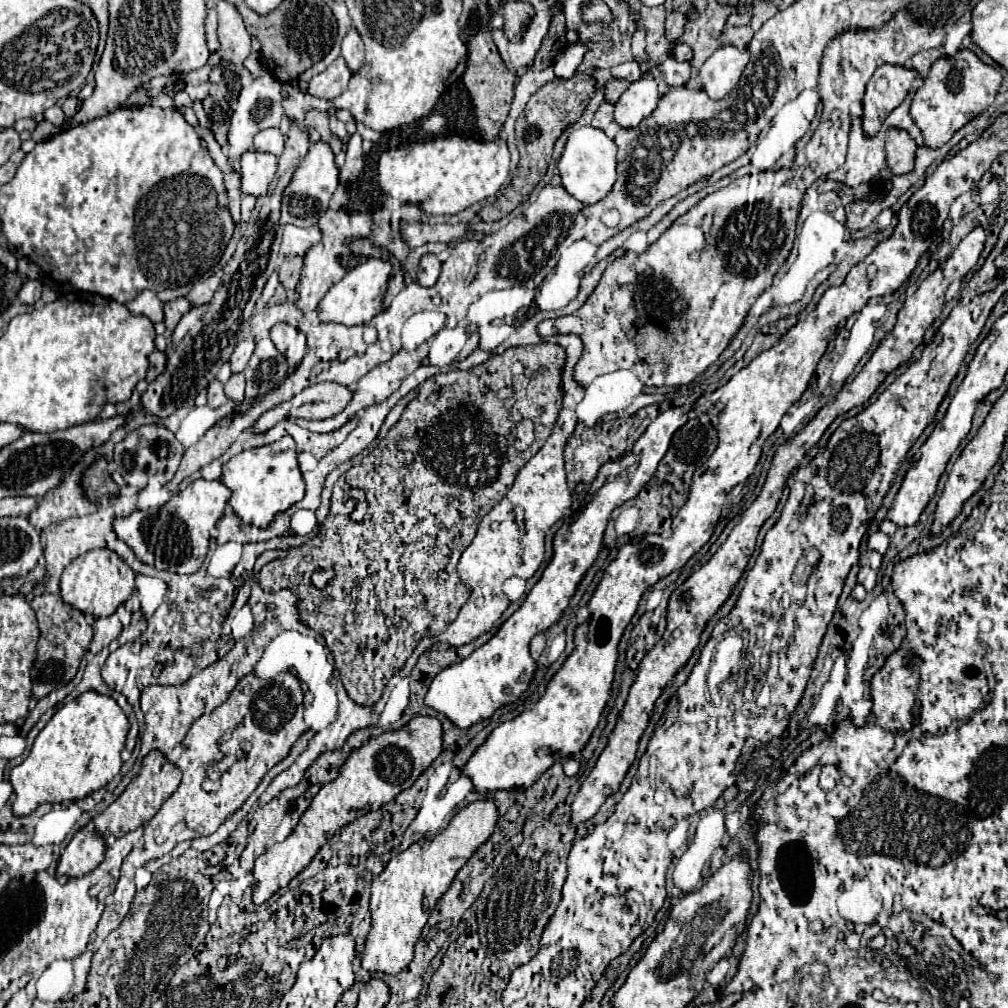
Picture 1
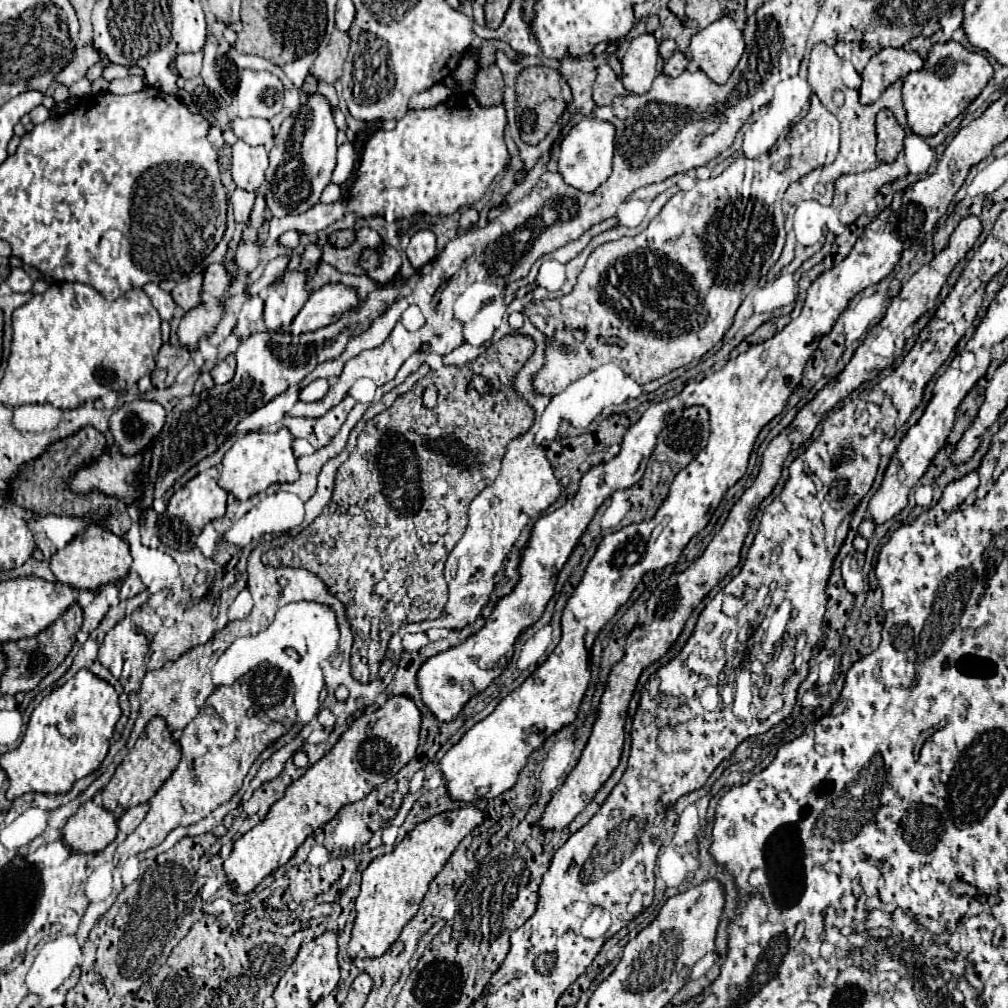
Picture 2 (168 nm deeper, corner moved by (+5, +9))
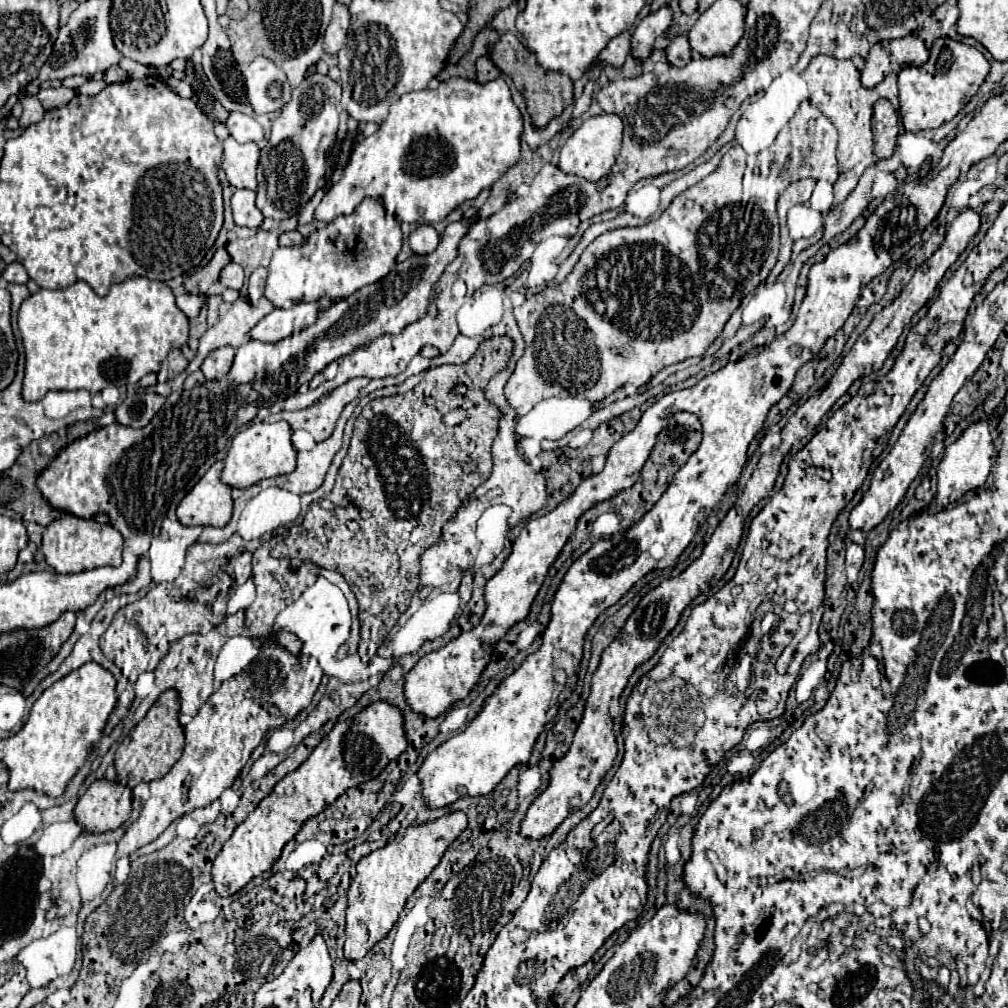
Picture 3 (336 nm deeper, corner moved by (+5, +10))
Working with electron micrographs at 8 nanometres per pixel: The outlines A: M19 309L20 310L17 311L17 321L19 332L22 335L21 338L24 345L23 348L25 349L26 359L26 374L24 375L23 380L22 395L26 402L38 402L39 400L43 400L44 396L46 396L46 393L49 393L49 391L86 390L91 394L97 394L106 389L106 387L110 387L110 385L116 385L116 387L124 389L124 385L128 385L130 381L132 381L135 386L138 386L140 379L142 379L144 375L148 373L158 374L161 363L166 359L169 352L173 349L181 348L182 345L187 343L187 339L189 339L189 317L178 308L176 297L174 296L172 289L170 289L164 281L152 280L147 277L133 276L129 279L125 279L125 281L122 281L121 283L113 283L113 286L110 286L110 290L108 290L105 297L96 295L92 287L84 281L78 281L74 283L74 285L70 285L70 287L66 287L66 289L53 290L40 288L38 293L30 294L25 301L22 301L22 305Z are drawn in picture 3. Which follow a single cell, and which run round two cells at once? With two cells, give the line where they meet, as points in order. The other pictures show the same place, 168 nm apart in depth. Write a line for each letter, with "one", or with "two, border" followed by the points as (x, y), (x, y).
A: one

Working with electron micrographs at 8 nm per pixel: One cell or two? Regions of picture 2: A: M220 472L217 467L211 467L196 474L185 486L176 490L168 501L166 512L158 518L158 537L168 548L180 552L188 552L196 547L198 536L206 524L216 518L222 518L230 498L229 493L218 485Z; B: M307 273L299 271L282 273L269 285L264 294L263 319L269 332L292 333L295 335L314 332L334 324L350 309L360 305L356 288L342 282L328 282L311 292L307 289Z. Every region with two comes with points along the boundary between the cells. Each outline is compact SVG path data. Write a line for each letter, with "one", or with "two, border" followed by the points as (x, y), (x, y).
A: one
B: two, border (310, 292), (307, 300), (286, 326), (287, 332)

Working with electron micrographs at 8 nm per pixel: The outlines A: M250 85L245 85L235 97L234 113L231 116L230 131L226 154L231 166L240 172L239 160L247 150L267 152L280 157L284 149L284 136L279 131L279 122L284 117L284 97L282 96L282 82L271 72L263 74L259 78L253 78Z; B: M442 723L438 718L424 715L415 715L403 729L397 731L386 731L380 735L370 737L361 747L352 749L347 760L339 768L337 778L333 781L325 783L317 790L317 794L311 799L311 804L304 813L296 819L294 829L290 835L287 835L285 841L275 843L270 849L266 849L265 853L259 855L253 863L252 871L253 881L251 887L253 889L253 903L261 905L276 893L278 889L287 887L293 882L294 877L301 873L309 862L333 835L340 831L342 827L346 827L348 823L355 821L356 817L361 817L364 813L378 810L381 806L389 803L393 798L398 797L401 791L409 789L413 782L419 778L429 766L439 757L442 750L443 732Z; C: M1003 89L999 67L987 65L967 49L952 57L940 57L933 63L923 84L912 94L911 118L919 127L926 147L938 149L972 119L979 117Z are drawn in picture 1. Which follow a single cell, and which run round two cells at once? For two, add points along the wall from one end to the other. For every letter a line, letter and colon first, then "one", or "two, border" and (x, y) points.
A: two, border (276, 127), (260, 130), (252, 138), (252, 149)
B: one
C: one

